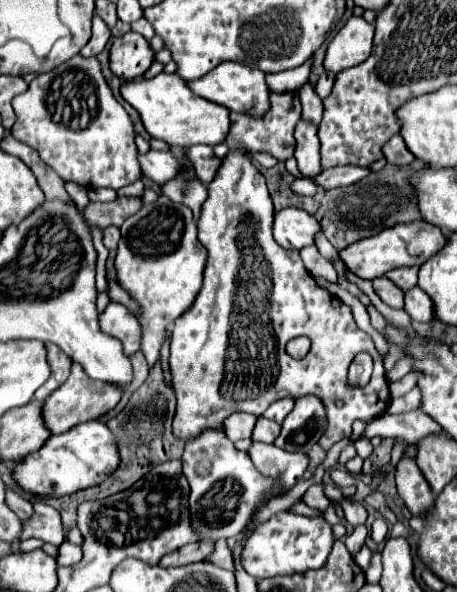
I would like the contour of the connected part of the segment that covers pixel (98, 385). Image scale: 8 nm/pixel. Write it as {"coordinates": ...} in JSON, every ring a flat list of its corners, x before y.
{"coordinates":[[74,363,68,381,60,389,56,389,56,393,52,393,52,397,48,397,44,401,44,411,42,411,44,423,54,435,60,435,78,423,92,421,92,419,106,415,110,409,114,409,118,405,120,399,122,399,122,389,118,389,116,385,110,385,110,383,90,379,84,373,84,369,78,363]]}

